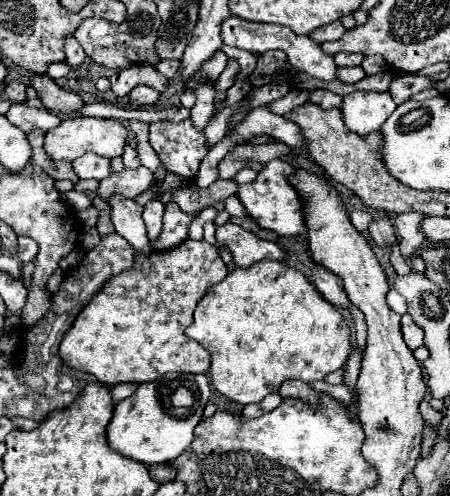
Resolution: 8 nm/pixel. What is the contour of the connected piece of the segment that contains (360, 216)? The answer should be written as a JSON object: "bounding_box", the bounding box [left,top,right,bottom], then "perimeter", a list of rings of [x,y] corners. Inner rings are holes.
{"bounding_box":[349,210,371,234],"perimeter":[[[351,210],[349,218],[351,218],[351,224],[355,226],[357,232],[367,234],[367,226],[371,222],[371,214],[369,212],[365,212],[365,210]]]}

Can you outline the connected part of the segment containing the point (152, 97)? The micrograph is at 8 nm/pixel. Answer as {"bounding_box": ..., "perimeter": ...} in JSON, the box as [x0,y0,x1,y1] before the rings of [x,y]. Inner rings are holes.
{"bounding_box":[129,86,159,106],"perimeter":[[[135,86],[131,92],[129,92],[129,104],[131,106],[151,106],[159,100],[159,92],[149,88],[149,86]]]}

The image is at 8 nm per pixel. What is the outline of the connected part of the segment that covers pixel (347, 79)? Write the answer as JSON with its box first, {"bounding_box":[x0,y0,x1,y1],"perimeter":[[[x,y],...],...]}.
{"bounding_box":[339,66,365,84],"perimeter":[[[357,66],[357,68],[341,68],[339,74],[343,74],[343,76],[339,76],[339,80],[345,82],[345,84],[357,84],[359,80],[365,78],[365,70],[361,66]]]}

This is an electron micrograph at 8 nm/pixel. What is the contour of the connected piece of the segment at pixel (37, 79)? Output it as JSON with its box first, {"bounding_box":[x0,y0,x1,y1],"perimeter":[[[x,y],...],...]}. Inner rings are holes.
{"bounding_box":[31,76,83,114],"perimeter":[[[33,76],[31,78],[33,88],[37,90],[37,98],[45,104],[47,110],[53,112],[75,112],[81,114],[83,108],[83,100],[79,94],[63,90],[61,86],[57,86],[49,76]]]}

